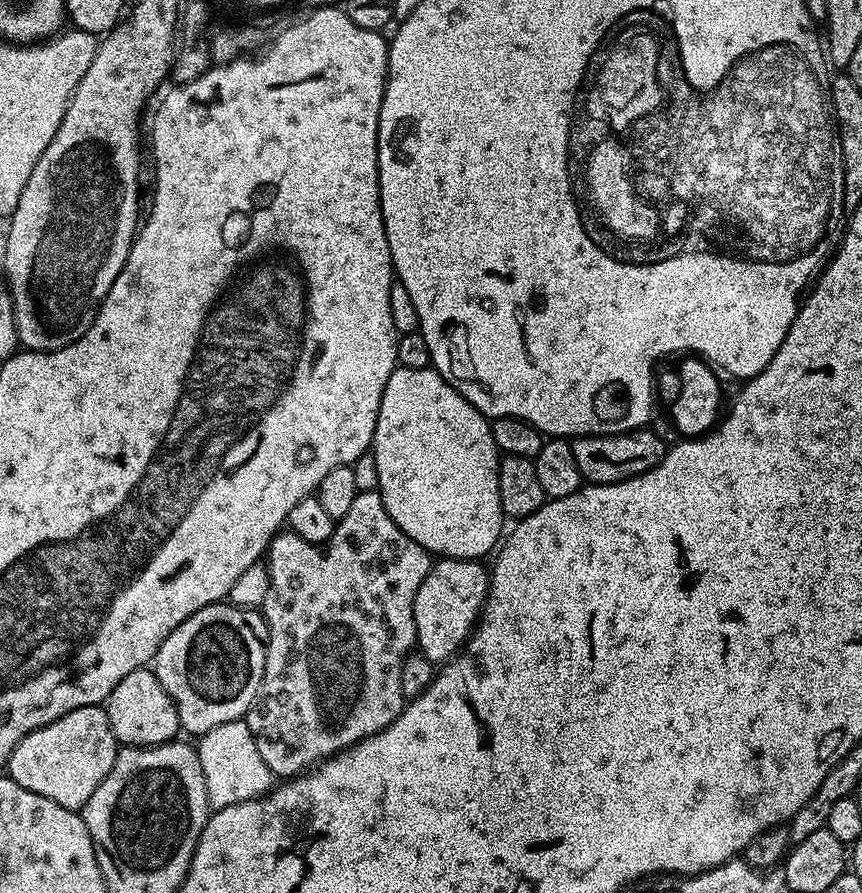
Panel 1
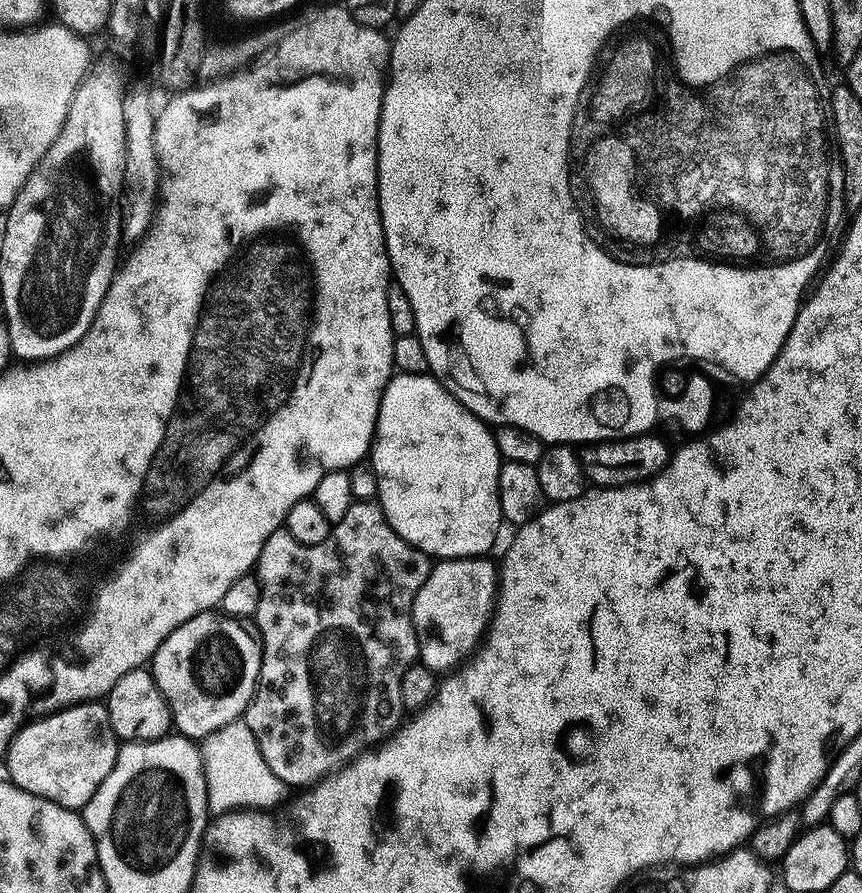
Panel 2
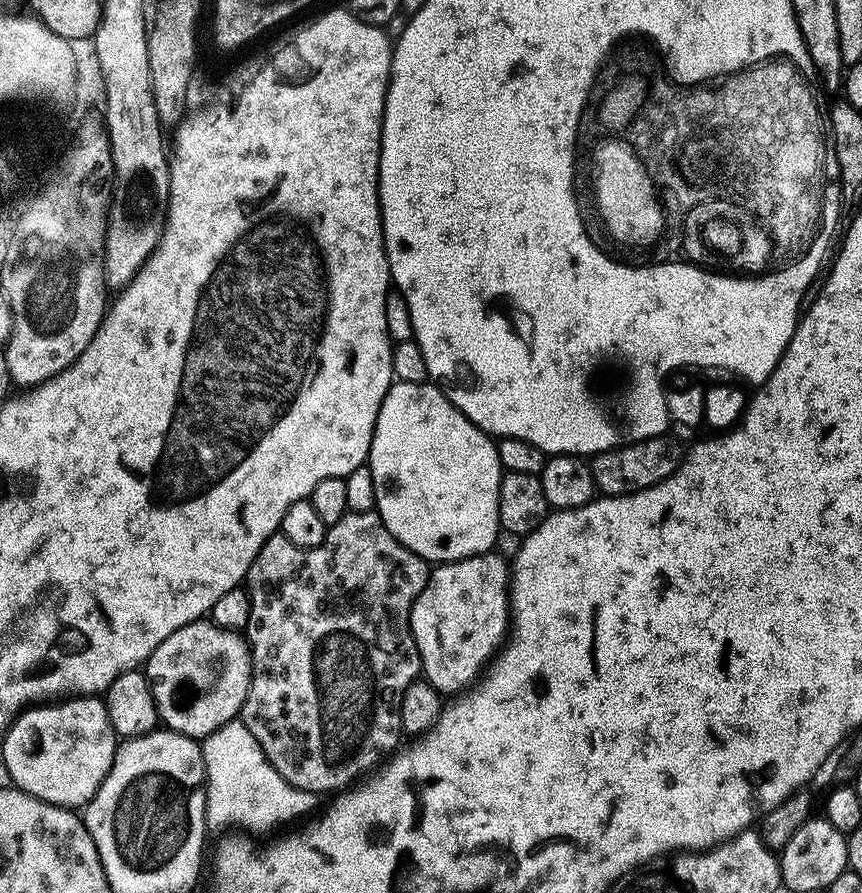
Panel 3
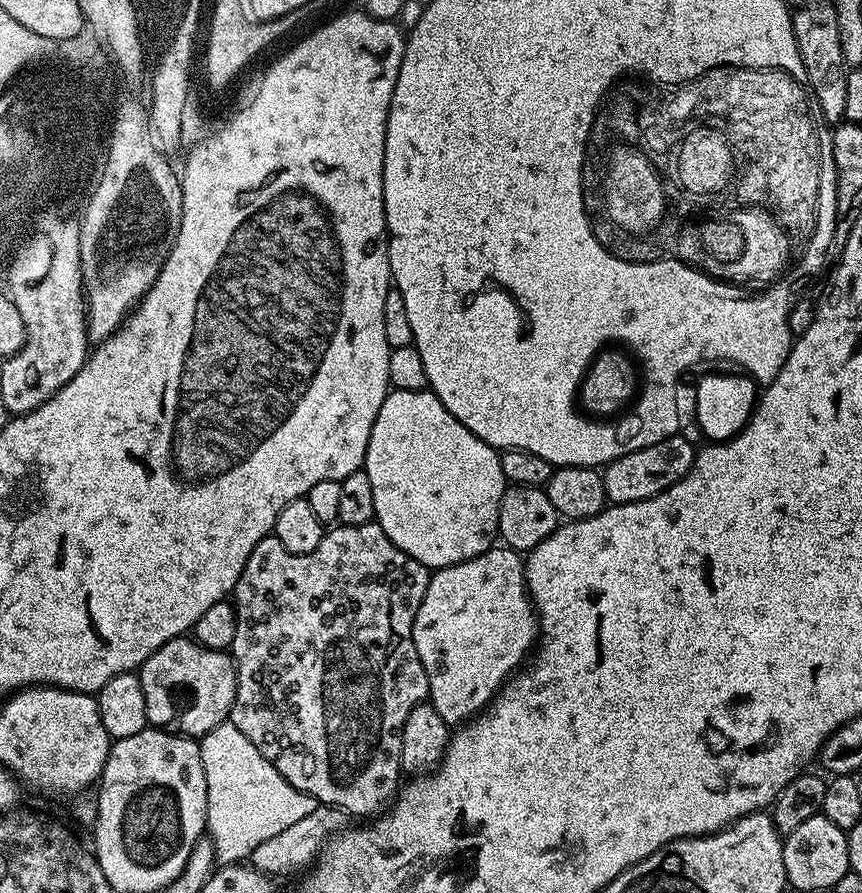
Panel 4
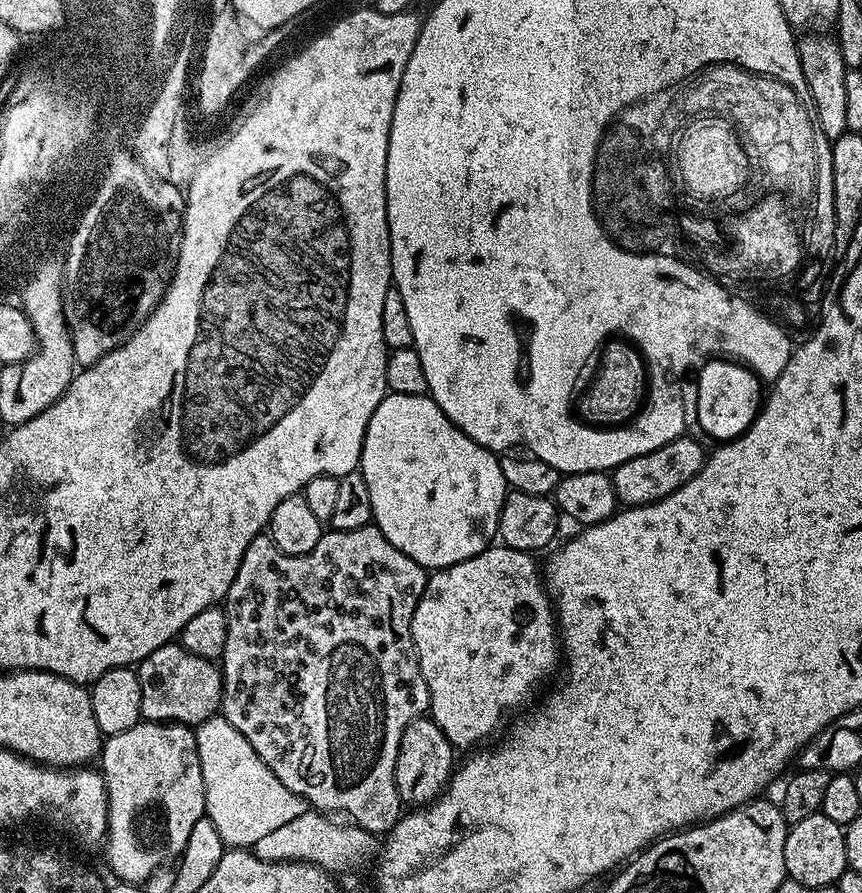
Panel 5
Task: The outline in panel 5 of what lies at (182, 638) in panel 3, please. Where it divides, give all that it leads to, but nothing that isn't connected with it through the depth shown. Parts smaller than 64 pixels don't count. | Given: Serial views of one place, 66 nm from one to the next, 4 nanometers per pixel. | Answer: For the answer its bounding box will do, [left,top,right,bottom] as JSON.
[138,642,224,726]

